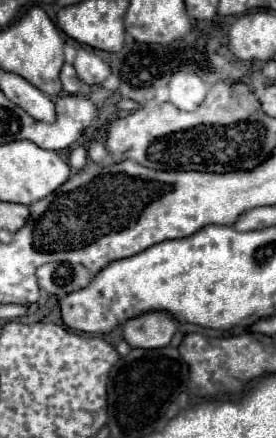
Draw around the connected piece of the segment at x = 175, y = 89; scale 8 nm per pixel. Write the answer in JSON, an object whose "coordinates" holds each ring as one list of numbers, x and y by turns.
{"coordinates":[[175,73,169,81,169,101,183,111,195,111,205,95,207,85,195,73]]}

